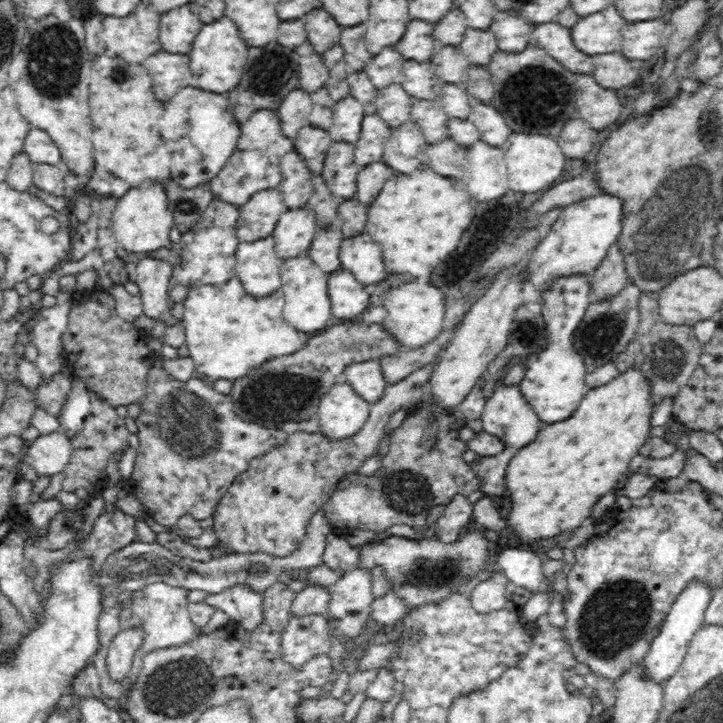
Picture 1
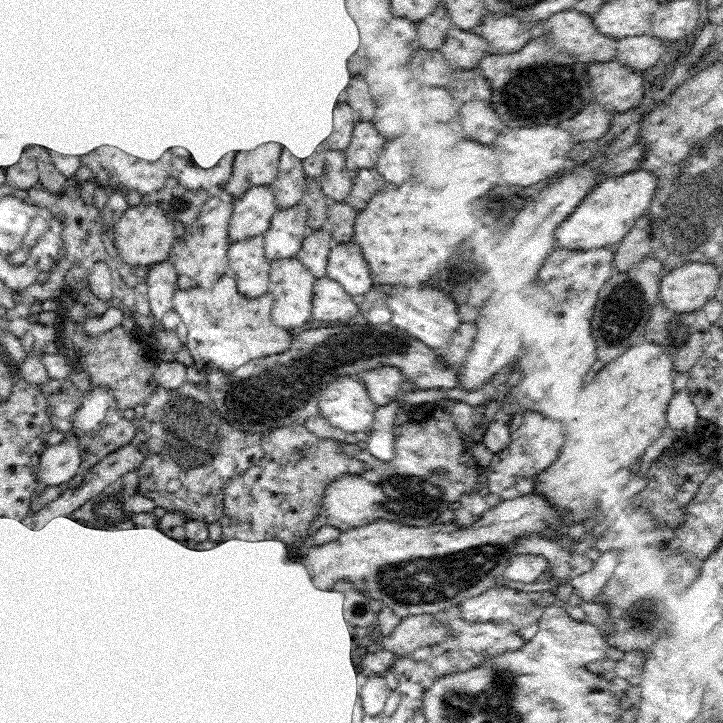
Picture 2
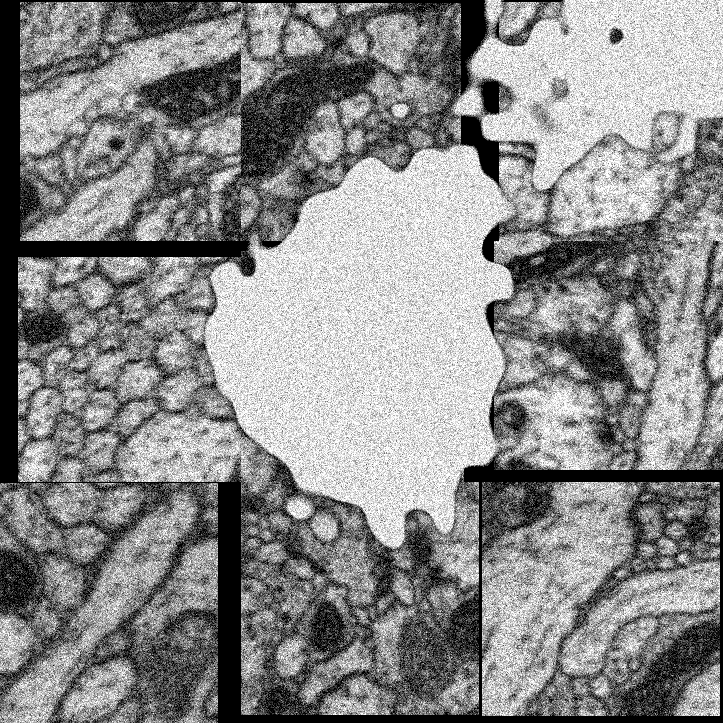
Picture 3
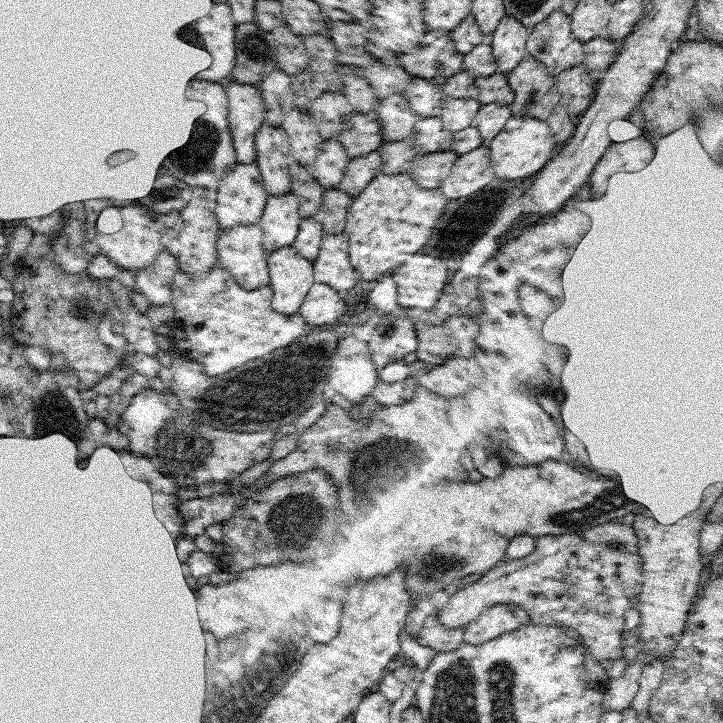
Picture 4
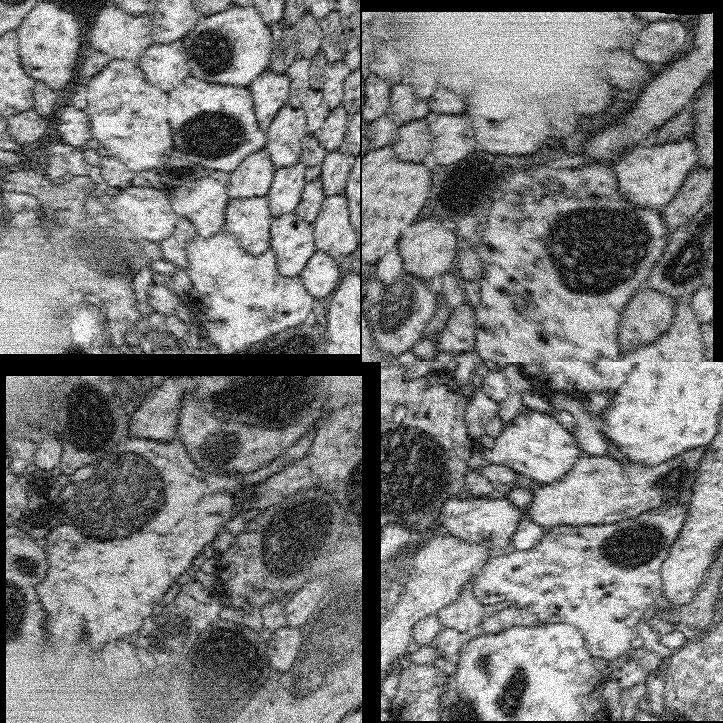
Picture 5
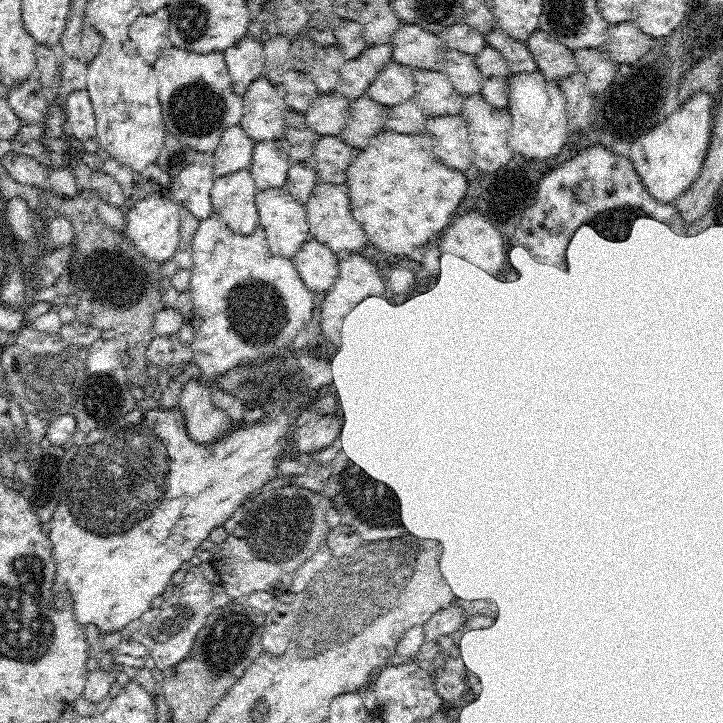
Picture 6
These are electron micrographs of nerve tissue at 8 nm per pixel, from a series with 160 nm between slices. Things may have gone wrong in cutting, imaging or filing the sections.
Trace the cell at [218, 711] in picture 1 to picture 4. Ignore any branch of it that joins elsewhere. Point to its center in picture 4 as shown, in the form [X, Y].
[329, 684]

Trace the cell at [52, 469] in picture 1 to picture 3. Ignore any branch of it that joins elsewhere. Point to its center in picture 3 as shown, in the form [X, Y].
[292, 657]

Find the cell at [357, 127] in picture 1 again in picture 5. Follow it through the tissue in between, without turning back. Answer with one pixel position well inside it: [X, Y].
[334, 88]

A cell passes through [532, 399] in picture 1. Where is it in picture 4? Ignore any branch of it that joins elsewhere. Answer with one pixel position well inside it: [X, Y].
[547, 301]

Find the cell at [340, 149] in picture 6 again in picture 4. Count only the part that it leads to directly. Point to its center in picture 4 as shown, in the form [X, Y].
[334, 211]

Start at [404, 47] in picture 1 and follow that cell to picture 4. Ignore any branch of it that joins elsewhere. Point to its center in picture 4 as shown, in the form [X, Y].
[438, 61]

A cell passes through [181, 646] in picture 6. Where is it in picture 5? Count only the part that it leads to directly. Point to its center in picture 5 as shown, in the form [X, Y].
[167, 638]

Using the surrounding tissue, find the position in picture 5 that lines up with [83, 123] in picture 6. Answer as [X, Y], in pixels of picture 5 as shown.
[80, 127]

